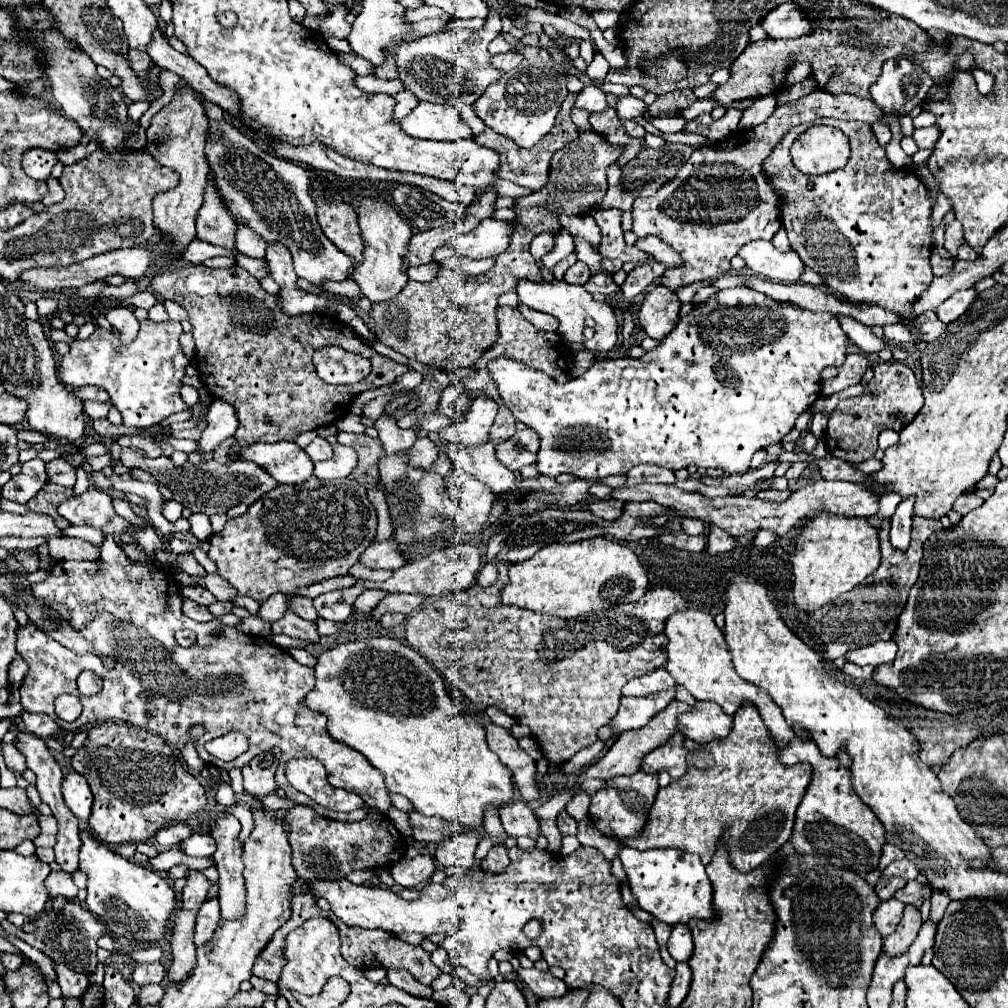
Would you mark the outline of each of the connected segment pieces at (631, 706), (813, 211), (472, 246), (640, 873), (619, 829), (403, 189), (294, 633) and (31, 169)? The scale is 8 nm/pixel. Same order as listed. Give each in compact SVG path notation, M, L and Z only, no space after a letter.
M674 688L656 692L656 694L648 694L642 698L624 698L620 702L618 714L610 722L612 734L620 736L622 732L642 728L654 714L664 710L672 700L674 700Z
M822 120L822 124L840 128L850 140L850 160L844 168L832 170L828 174L820 174L816 178L808 174L800 174L790 160L790 136L784 136L782 142L774 148L774 152L764 162L764 172L772 178L774 186L782 190L786 204L782 208L782 226L788 232L792 250L798 252L800 260L818 272L824 278L824 284L834 292L842 294L854 304L880 306L888 312L894 312L902 318L902 324L908 326L908 332L914 338L922 338L920 330L916 330L916 316L912 314L912 302L924 294L924 290L932 282L932 266L930 266L930 212L932 200L928 198L928 188L924 182L906 168L894 168L884 148L876 142L870 124L866 122L846 122L846 120Z
M486 218L480 222L480 226L476 226L476 230L450 238L446 246L450 246L458 256L466 258L496 258L508 248L510 234L512 228L508 222Z
M620 844L618 858L622 860L630 890L636 896L640 908L650 912L656 920L674 926L678 922L686 924L692 918L712 918L712 884L698 854L674 848L654 848L640 852Z
M638 770L632 776L616 776L606 782L604 788L600 788L590 802L590 820L594 826L604 834L612 838L638 838L644 832L644 826L648 822L650 808L658 794L658 774L646 774Z
M400 184L392 192L392 200L414 230L430 230L436 226L446 226L454 220L464 218L468 210L468 206L460 202L444 200L428 190L410 184Z
M286 610L284 616L280 618L280 622L276 622L272 626L272 634L288 634L292 638L302 638L302 640L308 640L314 644L318 644L318 640L320 640L320 636L316 632L316 624L302 620L292 610Z
M32 148L32 150L24 152L22 168L30 178L46 180L56 162L58 162L58 158L56 158L54 152L48 152L48 150L42 150L42 148Z

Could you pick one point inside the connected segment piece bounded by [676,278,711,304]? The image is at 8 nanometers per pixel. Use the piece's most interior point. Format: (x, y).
(684, 294)

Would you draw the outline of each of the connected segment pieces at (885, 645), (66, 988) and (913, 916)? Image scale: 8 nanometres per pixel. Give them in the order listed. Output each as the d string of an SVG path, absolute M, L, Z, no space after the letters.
M888 640L888 642L876 642L870 646L864 646L864 648L856 648L856 650L848 652L846 658L860 666L864 666L864 664L882 666L886 662L892 662L896 652L898 652L898 644L894 640Z
M52 960L52 964L54 964L56 976L58 976L56 982L62 988L62 994L64 996L76 996L76 998L80 998L86 992L86 988L88 988L88 978L82 972L76 972L76 970L64 966L62 962Z
M906 904L904 906L904 916L902 916L896 932L890 934L888 938L884 938L884 952L890 954L890 956L898 956L898 954L906 952L908 946L918 936L920 926L922 926L920 910L916 906L912 906L912 904Z

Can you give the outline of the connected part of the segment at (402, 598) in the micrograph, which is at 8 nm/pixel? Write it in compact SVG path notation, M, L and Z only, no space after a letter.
M386 594L382 598L382 602L378 602L378 606L372 610L372 614L368 616L370 622L378 624L380 618L384 614L392 614L392 612L402 612L402 614L410 614L414 608L418 608L422 604L422 596L420 594Z

